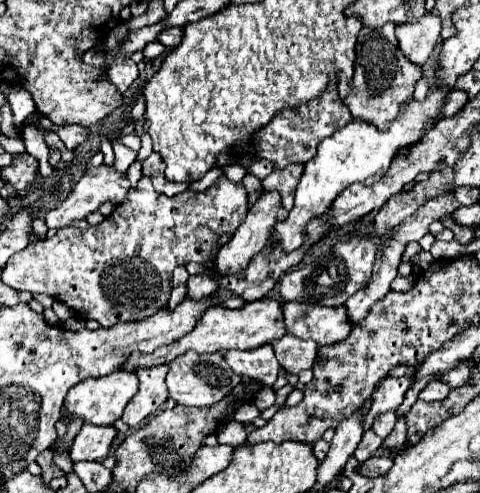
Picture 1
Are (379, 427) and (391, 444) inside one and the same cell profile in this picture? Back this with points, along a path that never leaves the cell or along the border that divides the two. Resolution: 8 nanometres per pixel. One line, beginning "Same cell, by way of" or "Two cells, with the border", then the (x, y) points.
Two cells, with the border (383, 440), (394, 429), (394, 425), (398, 422), (398, 416)

